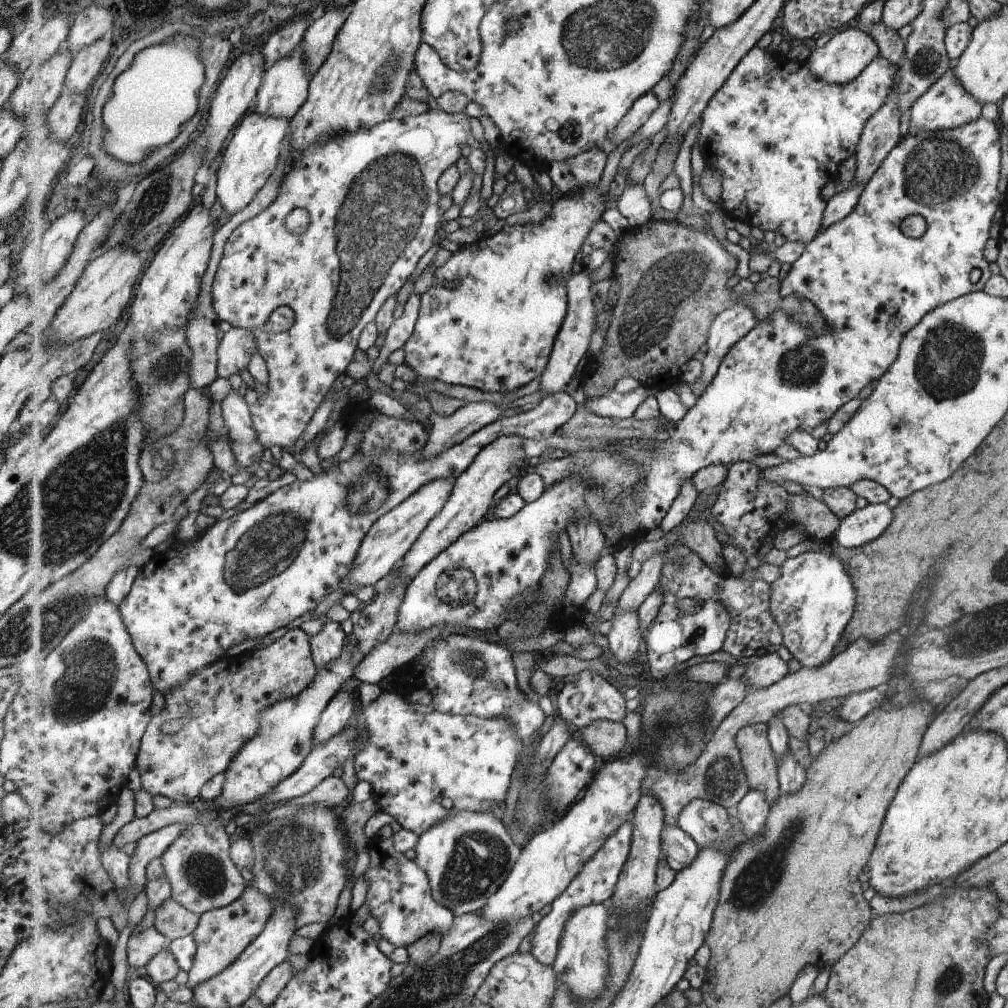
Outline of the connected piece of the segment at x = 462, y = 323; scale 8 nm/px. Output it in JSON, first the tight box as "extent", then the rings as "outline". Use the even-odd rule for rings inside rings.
{"extent":[403,185,607,393],"outline":[[[598,185],[570,195],[559,194],[546,219],[506,226],[494,235],[459,246],[457,252],[435,270],[433,286],[422,294],[415,330],[403,348],[405,364],[416,373],[414,383],[421,385],[425,378],[483,392],[511,393],[541,378],[550,364],[555,341],[569,310],[568,286],[562,278],[573,273],[575,258],[593,227],[601,221],[607,200]],[[437,280],[454,280],[456,285],[447,288],[436,284]]]}

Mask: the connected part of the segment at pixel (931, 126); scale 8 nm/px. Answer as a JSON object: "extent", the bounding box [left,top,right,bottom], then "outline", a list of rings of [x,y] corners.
{"extent":[909,63,982,133],"outline":[[[953,63],[949,66],[947,73],[939,77],[913,105],[910,106],[909,133],[916,133],[919,129],[930,131],[945,130],[965,125],[966,122],[974,121],[980,116],[982,103],[975,100],[957,80],[954,75]]]}

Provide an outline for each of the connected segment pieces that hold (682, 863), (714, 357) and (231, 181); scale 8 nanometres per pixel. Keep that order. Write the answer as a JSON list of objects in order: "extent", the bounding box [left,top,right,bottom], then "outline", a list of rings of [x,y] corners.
[{"extent":[662,825,700,871],"outline":[[[665,825],[662,849],[665,860],[677,871],[686,869],[700,853],[698,842],[677,825]]]},{"extent":[679,303,759,397],"outline":[[[740,303],[728,311],[721,312],[713,321],[714,324],[710,328],[707,342],[708,350],[701,360],[703,364],[702,375],[693,384],[679,381],[681,385],[690,386],[693,394],[697,397],[700,397],[714,381],[727,353],[759,323],[755,313],[745,306],[745,303]]]},{"extent":[217,111,290,218],"outline":[[[255,111],[244,117],[234,130],[232,139],[223,149],[222,163],[218,169],[217,199],[229,218],[249,206],[275,172],[284,140],[289,136],[289,126],[290,121],[286,118],[265,117]]]}]

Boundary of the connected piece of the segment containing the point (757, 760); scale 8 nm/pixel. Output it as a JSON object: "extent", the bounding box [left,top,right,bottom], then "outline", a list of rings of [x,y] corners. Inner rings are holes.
{"extent":[736,723,781,802],"outline":[[[768,723],[746,726],[736,738],[743,755],[744,769],[753,789],[763,789],[768,801],[774,802],[781,796],[778,760],[768,739]]]}

